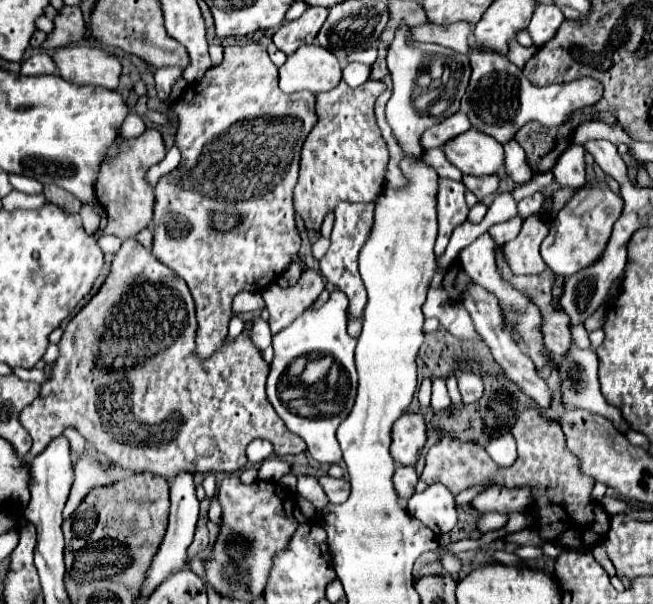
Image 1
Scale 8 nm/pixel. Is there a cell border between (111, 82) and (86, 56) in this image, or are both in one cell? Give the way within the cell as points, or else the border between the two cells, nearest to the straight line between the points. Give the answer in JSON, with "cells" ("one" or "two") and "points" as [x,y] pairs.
{"cells":"one","points":[[105,63]]}

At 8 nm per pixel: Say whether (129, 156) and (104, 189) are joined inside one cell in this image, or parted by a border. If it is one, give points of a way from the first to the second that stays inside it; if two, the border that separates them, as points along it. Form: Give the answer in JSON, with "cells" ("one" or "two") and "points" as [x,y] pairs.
{"cells":"one","points":[[116,173]]}

